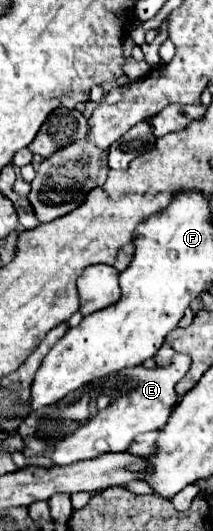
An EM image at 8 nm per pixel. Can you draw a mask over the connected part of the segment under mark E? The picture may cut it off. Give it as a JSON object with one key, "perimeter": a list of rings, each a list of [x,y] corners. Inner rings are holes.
{"perimeter":[[[177,355],[169,361],[169,365],[163,367],[157,365],[153,369],[145,369],[143,365],[139,365],[121,369],[117,373],[111,373],[109,377],[101,377],[107,379],[103,381],[103,389],[101,381],[93,381],[93,409],[88,409],[90,396],[84,394],[81,397],[82,392],[75,391],[61,399],[59,403],[29,413],[21,427],[17,429],[17,433],[25,441],[23,453],[51,457],[53,461],[59,461],[59,465],[85,461],[101,453],[123,453],[137,433],[163,429],[167,425],[173,409],[179,403],[175,385],[185,377],[189,365],[191,365],[189,355]],[[101,391],[107,391],[105,407],[103,403],[99,403]]]}

